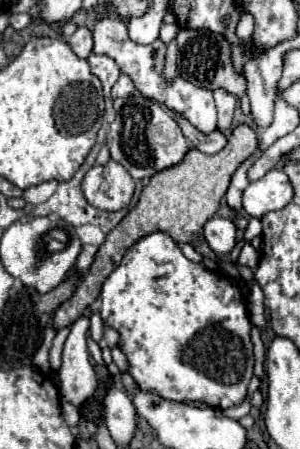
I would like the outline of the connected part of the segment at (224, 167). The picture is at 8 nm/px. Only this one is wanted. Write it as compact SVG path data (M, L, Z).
M241 124L233 130L233 134L227 138L227 146L217 152L217 154L203 154L197 148L191 148L185 156L185 160L173 168L167 168L163 172L157 172L149 184L143 188L141 198L137 202L135 208L129 210L129 214L107 234L105 242L99 246L99 252L95 256L95 262L91 264L89 272L83 276L83 280L79 282L75 294L71 300L63 302L55 314L53 314L53 328L65 328L71 326L79 316L83 316L83 312L93 304L93 300L99 296L103 282L107 280L107 276L115 270L115 260L113 258L123 258L123 254L139 240L145 238L151 232L165 232L169 234L173 240L179 242L189 242L203 258L211 258L217 260L217 256L211 252L211 248L207 246L205 238L203 238L203 224L215 216L221 198L227 192L229 180L233 176L233 172L237 170L237 166L247 160L255 150L257 150L257 136L255 132Z

